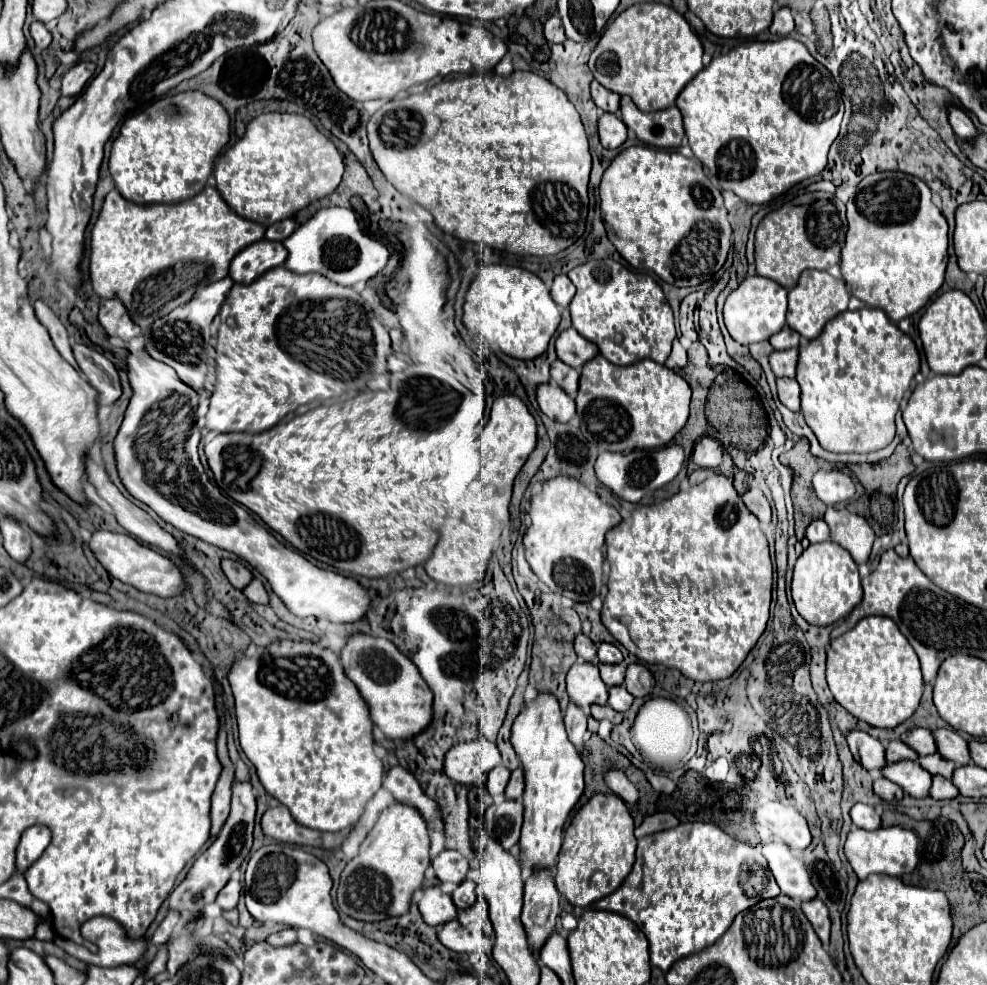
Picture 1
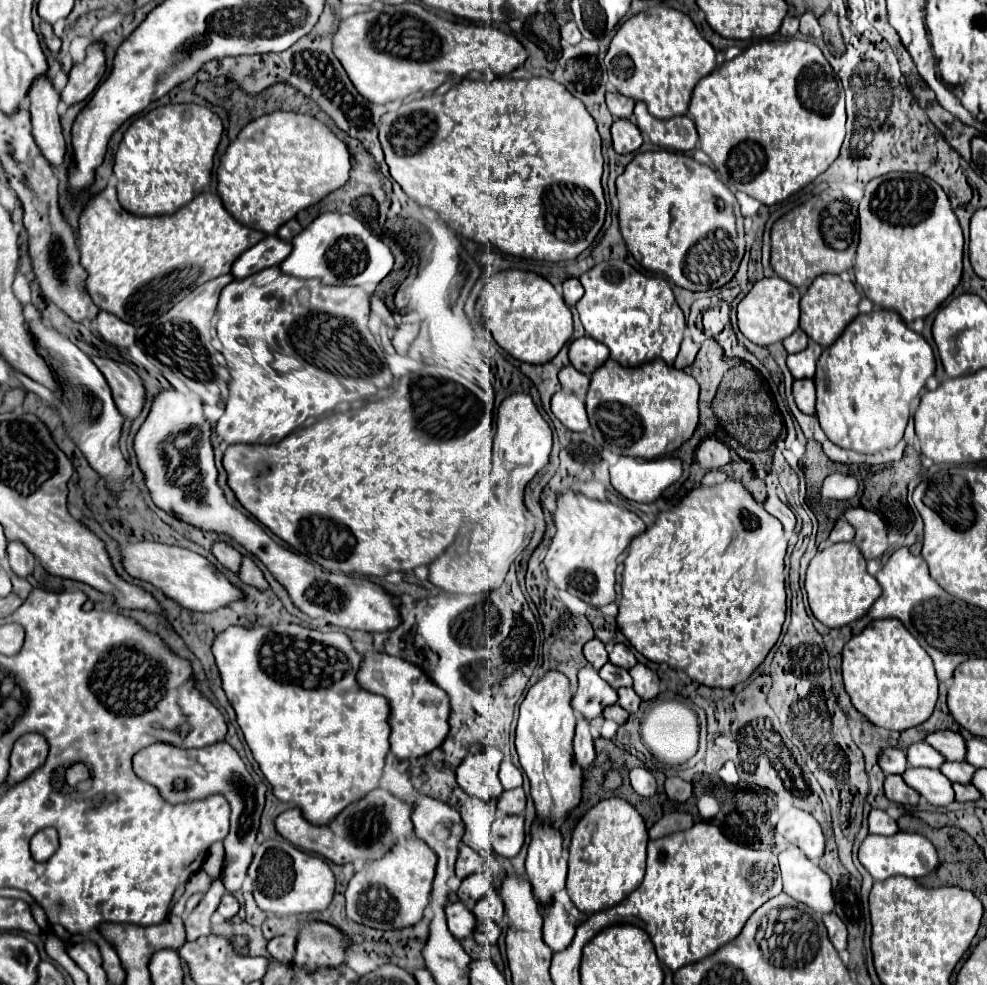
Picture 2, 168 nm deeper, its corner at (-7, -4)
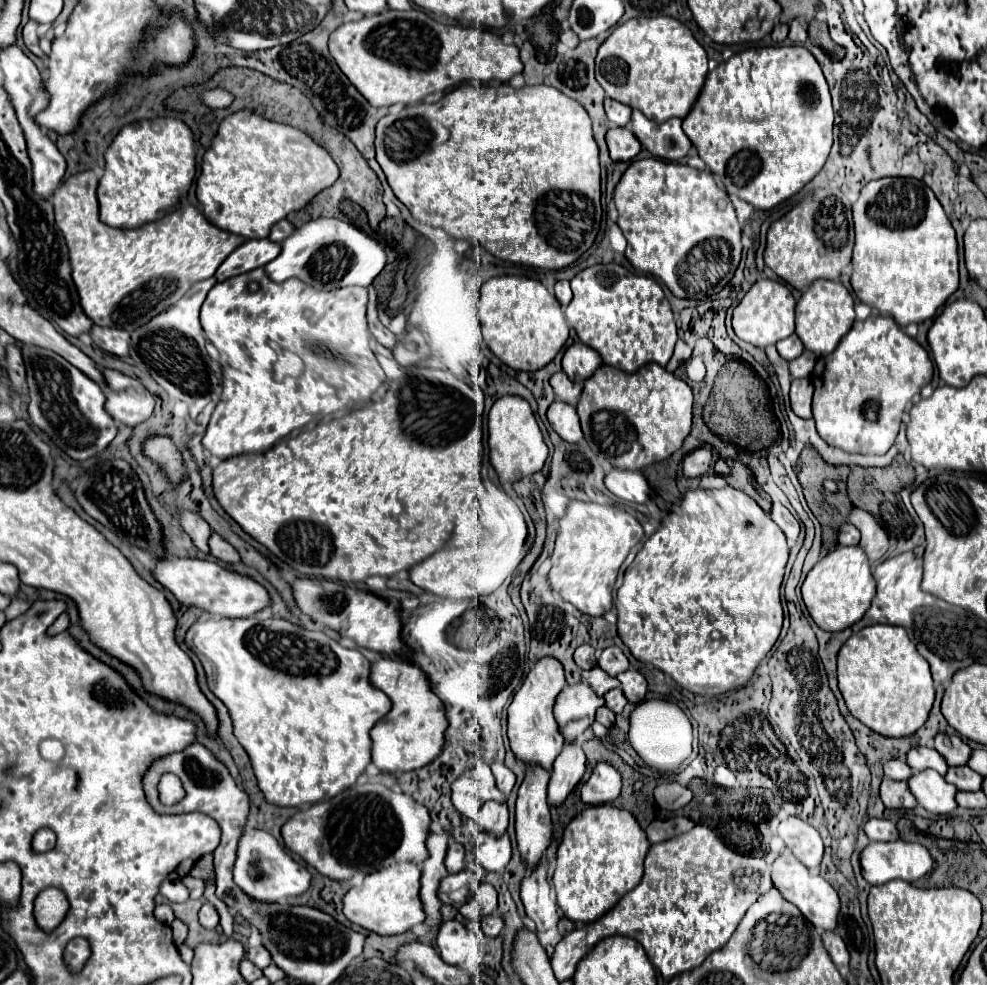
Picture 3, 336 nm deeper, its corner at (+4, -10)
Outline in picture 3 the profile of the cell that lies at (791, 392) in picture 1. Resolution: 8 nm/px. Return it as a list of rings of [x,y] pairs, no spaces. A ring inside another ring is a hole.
[[[809,378],[791,382],[791,410],[799,418],[811,418],[811,396],[813,384],[809,382]]]

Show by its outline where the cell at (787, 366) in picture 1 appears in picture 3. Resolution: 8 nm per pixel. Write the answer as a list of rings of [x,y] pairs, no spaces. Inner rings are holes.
[[[803,350],[803,354],[801,354],[799,358],[795,358],[795,360],[789,362],[789,372],[791,372],[791,376],[793,376],[793,378],[807,378],[807,376],[811,374],[813,366],[815,366],[815,360],[817,360],[817,356],[815,356],[813,352]]]

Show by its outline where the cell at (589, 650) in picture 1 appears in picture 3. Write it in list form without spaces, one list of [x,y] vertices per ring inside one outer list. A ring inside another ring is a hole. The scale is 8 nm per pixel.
[[[589,644],[579,646],[579,648],[575,650],[575,662],[577,662],[577,666],[579,666],[581,670],[591,670],[591,668],[595,668],[595,666],[597,666],[597,658],[595,658],[593,646],[589,646]]]

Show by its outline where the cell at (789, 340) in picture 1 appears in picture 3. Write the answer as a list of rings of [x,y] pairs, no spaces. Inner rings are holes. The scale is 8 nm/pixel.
[[[791,334],[789,338],[777,342],[777,352],[781,354],[781,358],[793,360],[793,358],[797,358],[797,356],[803,352],[803,344],[801,344],[801,340],[797,338],[797,334]]]

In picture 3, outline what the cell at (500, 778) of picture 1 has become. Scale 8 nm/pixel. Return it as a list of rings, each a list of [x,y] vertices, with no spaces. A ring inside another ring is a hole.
[[[501,762],[491,764],[491,770],[493,770],[493,776],[495,776],[495,780],[497,780],[497,788],[499,788],[505,796],[509,796],[511,788],[515,786],[515,774],[513,774],[505,764],[501,764]]]

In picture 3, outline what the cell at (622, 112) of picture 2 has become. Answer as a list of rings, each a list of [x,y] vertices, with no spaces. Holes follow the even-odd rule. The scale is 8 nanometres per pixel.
[[[605,98],[605,114],[613,126],[629,126],[629,120],[631,120],[631,108],[629,106],[625,106],[617,100]]]

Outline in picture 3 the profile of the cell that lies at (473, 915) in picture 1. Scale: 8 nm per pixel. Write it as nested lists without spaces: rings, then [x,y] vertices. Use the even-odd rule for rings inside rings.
[[[481,882],[477,892],[475,892],[473,902],[469,902],[469,904],[479,908],[481,918],[491,916],[497,910],[497,892],[495,892],[495,888],[491,884],[487,884],[487,882]]]

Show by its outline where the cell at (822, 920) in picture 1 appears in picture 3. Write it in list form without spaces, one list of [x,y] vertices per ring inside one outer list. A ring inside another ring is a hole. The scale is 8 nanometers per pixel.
[[[827,930],[827,932],[823,932],[823,944],[825,944],[825,950],[829,952],[831,960],[835,962],[835,966],[849,964],[849,952],[847,952],[847,946],[841,936],[837,936],[833,930]]]

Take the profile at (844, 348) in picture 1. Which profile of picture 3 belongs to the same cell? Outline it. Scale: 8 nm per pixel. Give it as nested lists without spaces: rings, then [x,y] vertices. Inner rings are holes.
[[[869,316],[863,322],[855,322],[851,330],[841,338],[839,346],[825,358],[817,360],[811,374],[815,386],[813,394],[813,418],[817,422],[819,436],[835,448],[851,454],[885,454],[895,442],[901,426],[901,416],[907,402],[931,382],[933,362],[927,350],[909,338],[891,316]]]

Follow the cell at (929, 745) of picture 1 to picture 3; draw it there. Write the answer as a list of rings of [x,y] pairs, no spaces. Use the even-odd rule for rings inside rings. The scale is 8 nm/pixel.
[[[937,734],[935,750],[945,758],[949,766],[963,766],[971,756],[971,748],[959,736],[951,738],[947,734]]]

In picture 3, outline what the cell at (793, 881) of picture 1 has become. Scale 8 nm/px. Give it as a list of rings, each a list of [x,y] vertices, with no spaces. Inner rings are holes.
[[[783,854],[773,862],[771,868],[771,878],[773,878],[773,886],[781,892],[781,896],[795,904],[801,914],[819,930],[833,930],[837,926],[837,914],[839,914],[839,896],[833,890],[833,886],[823,880],[817,874],[811,874],[793,854]]]

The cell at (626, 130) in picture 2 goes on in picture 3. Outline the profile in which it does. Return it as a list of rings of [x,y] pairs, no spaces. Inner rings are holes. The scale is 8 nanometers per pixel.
[[[611,128],[607,132],[605,140],[607,140],[607,146],[609,146],[611,160],[627,162],[627,160],[635,158],[641,150],[639,140],[635,138],[635,134],[629,128]]]

